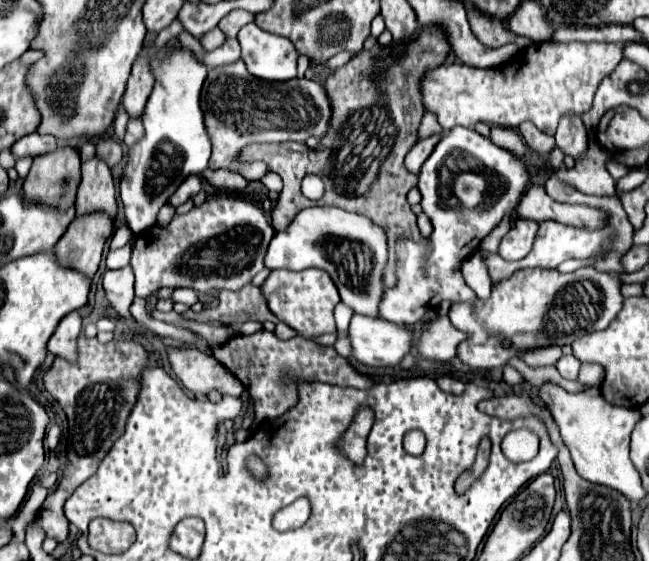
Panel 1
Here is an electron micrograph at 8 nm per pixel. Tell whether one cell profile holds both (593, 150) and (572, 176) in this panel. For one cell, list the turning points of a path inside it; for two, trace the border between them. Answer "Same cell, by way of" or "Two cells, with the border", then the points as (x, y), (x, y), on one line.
Same cell, by way of (577, 177)

